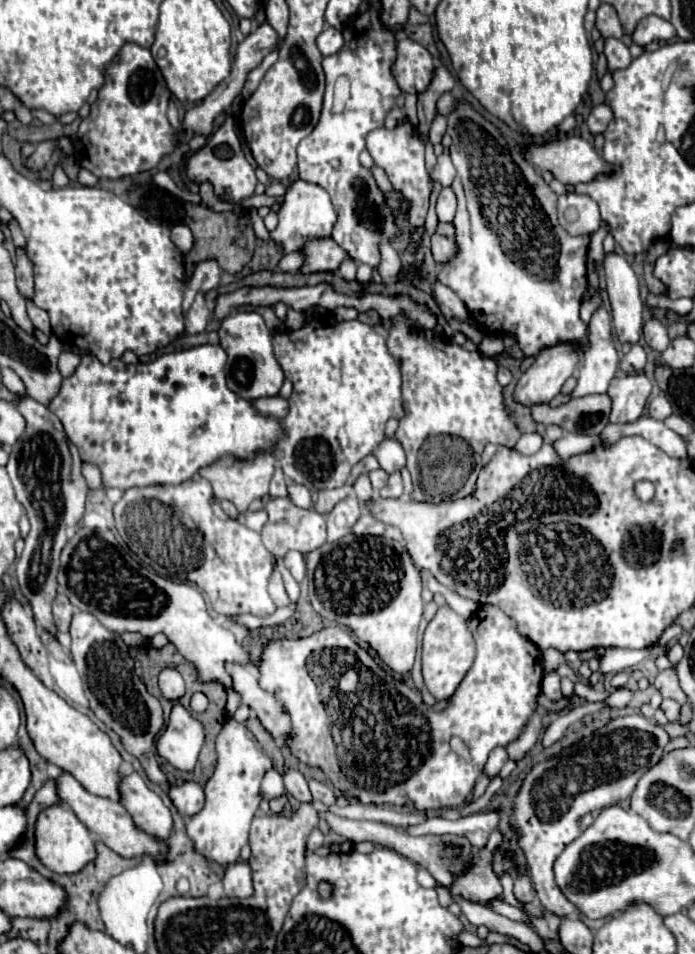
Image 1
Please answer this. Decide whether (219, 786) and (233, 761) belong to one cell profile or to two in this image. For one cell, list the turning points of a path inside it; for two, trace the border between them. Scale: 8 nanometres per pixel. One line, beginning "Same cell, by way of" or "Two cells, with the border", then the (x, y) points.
Same cell, by way of (222, 774)

